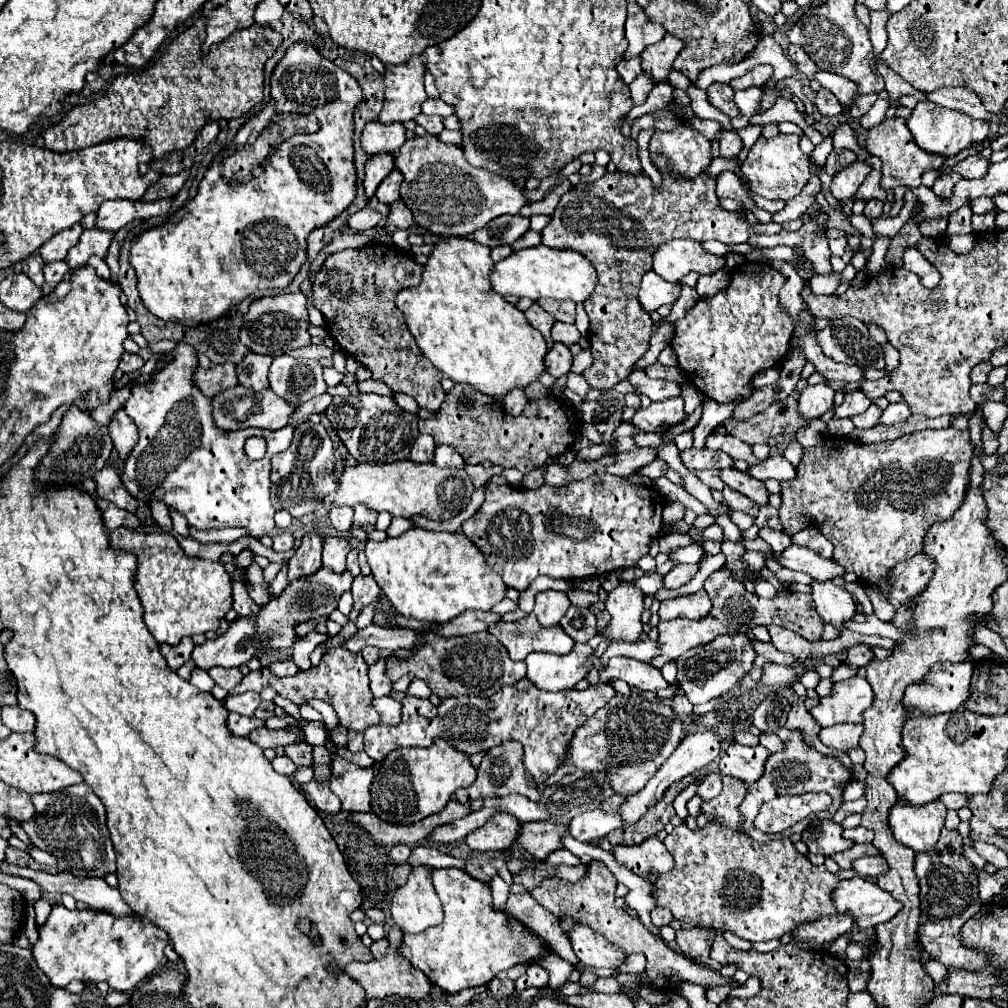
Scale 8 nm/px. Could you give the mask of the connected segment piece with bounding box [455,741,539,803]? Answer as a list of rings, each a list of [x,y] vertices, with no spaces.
[[[507,741],[507,743],[501,743],[501,745],[497,745],[497,747],[493,747],[485,753],[485,757],[483,757],[483,761],[477,769],[475,783],[471,787],[455,791],[455,799],[459,803],[471,803],[479,797],[483,797],[483,799],[507,797],[507,795],[513,795],[513,793],[519,793],[519,795],[523,795],[531,801],[539,801],[539,791],[535,789],[531,775],[523,767],[523,747],[519,747],[519,743],[515,743],[515,741]]]

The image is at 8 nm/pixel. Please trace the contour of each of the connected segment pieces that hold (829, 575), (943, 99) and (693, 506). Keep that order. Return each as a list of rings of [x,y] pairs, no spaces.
[[[791,545],[779,555],[771,553],[771,557],[783,567],[807,573],[813,579],[835,579],[843,575],[843,567],[839,567],[839,563],[835,563],[833,559],[823,559],[821,555],[817,555],[807,547]]]
[[[953,87],[953,89],[943,89],[943,91],[933,91],[933,95],[927,95],[929,101],[943,105],[947,109],[959,109],[965,115],[971,115],[975,119],[985,119],[991,121],[991,113],[979,103],[979,97],[973,95],[969,89],[963,87]]]
[[[665,476],[656,479],[653,486],[665,497],[667,502],[680,502],[685,508],[693,510],[697,515],[707,514],[707,508],[695,497],[686,492],[685,489],[669,481]]]

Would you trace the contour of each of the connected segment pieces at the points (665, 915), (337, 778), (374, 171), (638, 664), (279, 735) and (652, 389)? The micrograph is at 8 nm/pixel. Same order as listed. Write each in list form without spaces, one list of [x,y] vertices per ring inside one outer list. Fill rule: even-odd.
[[[655,907],[651,911],[651,923],[655,927],[663,927],[663,925],[669,925],[673,919],[671,919],[671,911],[667,911],[665,907]]]
[[[327,747],[327,751],[331,753],[331,759],[333,759],[331,763],[333,777],[329,781],[329,787],[335,795],[339,795],[341,811],[347,811],[347,813],[371,811],[369,787],[373,781],[373,769],[361,769],[353,765],[351,761],[337,755],[335,747]]]
[[[377,155],[375,159],[367,159],[367,163],[365,163],[365,181],[363,181],[367,199],[371,199],[375,195],[375,189],[379,187],[381,179],[385,179],[393,171],[391,163],[393,163],[393,155],[391,155],[391,159],[387,159],[387,155]]]
[[[613,657],[607,665],[607,669],[601,671],[599,679],[601,681],[623,679],[625,683],[629,683],[641,691],[657,691],[657,689],[667,687],[667,681],[663,679],[659,669],[651,667],[649,663],[627,659],[627,657]]]
[[[255,729],[251,731],[249,739],[259,745],[259,747],[279,747],[279,745],[291,745],[291,743],[297,743],[299,739],[287,731],[271,731],[271,729]]]
[[[635,369],[629,379],[633,387],[639,389],[639,393],[647,395],[651,401],[665,401],[669,397],[677,397],[681,393],[681,387],[671,381],[661,381],[661,379],[649,379],[643,369]]]

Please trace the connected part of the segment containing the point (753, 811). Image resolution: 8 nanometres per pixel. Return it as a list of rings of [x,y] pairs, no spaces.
[[[793,731],[793,733],[789,735],[789,739],[785,741],[785,751],[773,753],[773,755],[767,759],[767,767],[765,767],[763,777],[761,777],[759,781],[755,781],[753,785],[749,785],[747,799],[745,799],[745,801],[741,803],[741,807],[739,807],[739,811],[745,815],[745,823],[743,823],[743,827],[739,827],[739,831],[747,831],[747,833],[751,835],[751,839],[763,841],[763,843],[767,843],[767,841],[771,841],[771,839],[789,837],[791,833],[801,833],[801,831],[805,829],[807,821],[803,821],[803,823],[799,823],[799,825],[795,825],[795,827],[791,827],[791,829],[785,829],[785,831],[781,831],[781,833],[773,833],[773,835],[761,833],[759,829],[755,829],[753,821],[755,821],[755,817],[757,817],[757,813],[759,813],[759,807],[761,807],[763,803],[767,803],[769,799],[775,799],[775,797],[781,797],[781,795],[803,795],[803,793],[809,793],[809,791],[823,791],[823,793],[829,793],[829,795],[831,795],[833,803],[831,803],[831,807],[823,813],[825,819],[831,819],[831,817],[835,815],[835,811],[841,807],[841,803],[843,803],[841,795],[843,795],[843,789],[847,787],[849,781],[851,781],[851,773],[843,767],[843,763],[841,763],[839,759],[817,753],[815,749],[811,749],[811,747],[803,741],[803,735],[799,735],[799,733]]]

